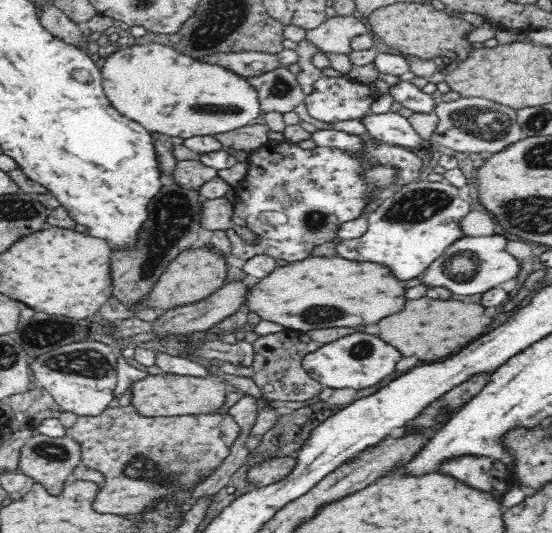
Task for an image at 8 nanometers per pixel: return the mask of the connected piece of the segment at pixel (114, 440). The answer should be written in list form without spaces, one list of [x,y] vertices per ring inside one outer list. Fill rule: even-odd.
[[[113,404],[98,416],[78,416],[78,421],[65,429],[65,436],[80,444],[81,464],[86,468],[96,469],[104,476],[100,493],[96,495],[94,509],[98,513],[126,515],[140,513],[154,499],[170,497],[178,491],[200,483],[202,476],[208,476],[228,457],[232,443],[240,433],[240,427],[229,414],[199,414],[198,416],[144,417],[134,407],[120,409]]]

